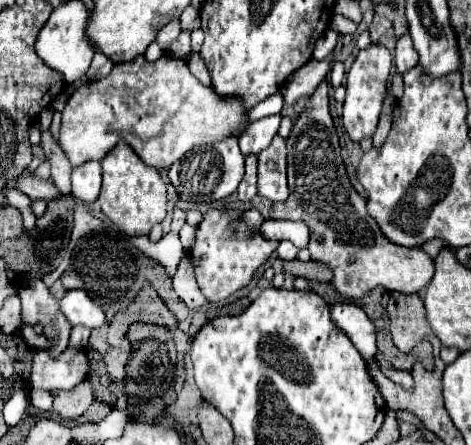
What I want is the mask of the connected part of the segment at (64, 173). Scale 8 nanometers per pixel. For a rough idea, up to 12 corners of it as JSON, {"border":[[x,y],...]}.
{"border":[[49,130],[41,132],[51,178],[69,194],[73,168]]}

